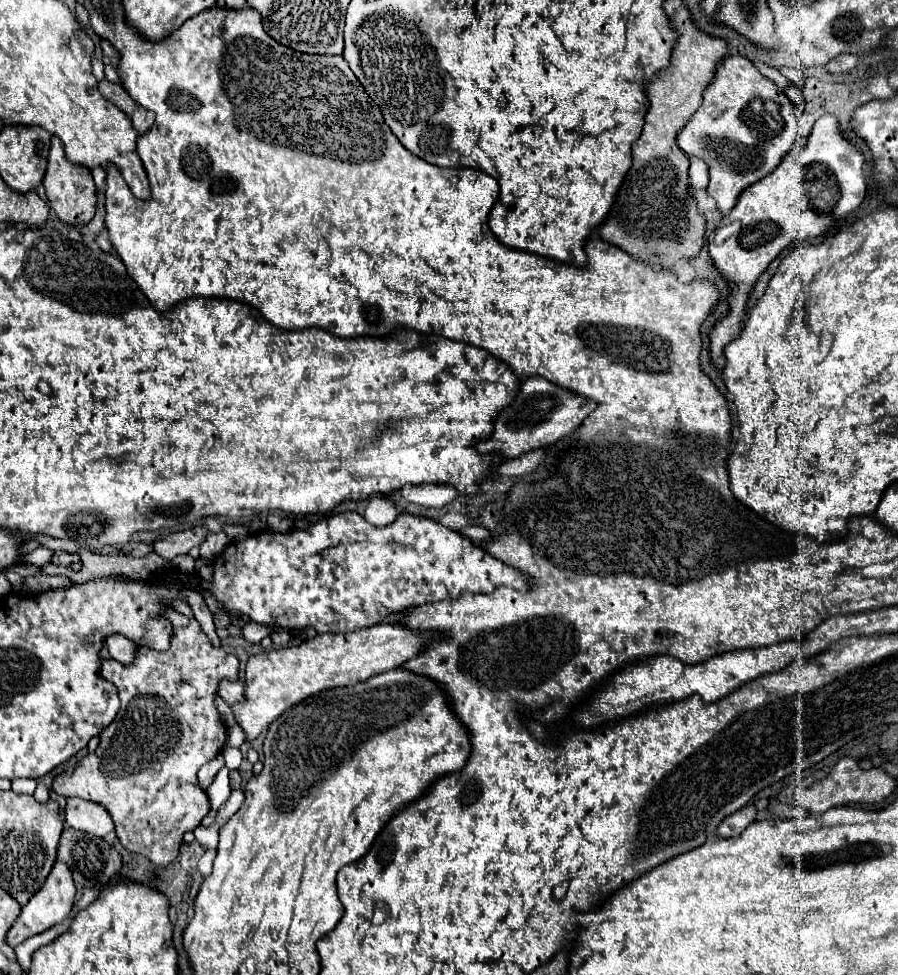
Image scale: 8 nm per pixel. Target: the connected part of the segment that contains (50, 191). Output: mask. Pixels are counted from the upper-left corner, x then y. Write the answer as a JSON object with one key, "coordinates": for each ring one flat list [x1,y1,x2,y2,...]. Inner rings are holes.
{"coordinates":[[57,136,51,138,51,150,49,150,49,166,43,180,49,206,53,208,55,216,65,224,87,224,95,214,95,184,93,176,85,166,71,164,65,158,63,144]]}

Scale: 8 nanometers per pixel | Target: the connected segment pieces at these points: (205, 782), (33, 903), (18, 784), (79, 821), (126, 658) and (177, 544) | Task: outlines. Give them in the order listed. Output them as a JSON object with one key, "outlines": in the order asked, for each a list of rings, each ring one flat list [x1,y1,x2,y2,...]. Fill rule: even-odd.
{"outlines":[[[215,756,215,760,209,760,201,770,198,771,198,781,203,790,209,788,209,784,213,782,213,778,217,776,217,772,223,768,223,756]],[[55,862,55,868,51,870,51,874,47,876,43,888,23,906,19,918,15,920,15,924,9,928,7,932,7,944,11,948,15,948,17,944,21,944,23,940,39,934,39,932,45,932,47,928,59,924,61,920,67,918,67,914,71,912,73,908,73,898,75,898,75,884,73,884,73,878,71,878,71,870,67,868,67,864,63,862]],[[17,778,13,780,13,792,17,794,33,794,37,782,33,778]],[[67,798,67,808,65,808,65,822,73,830,87,832,93,836,107,836,113,830,113,820,109,812,95,804,87,802,81,798]],[[115,634,115,636,107,636,107,648,109,648,109,654,123,662,123,664,131,664,133,662,133,652,135,652,135,644,131,640,127,640,125,636,121,634]],[[203,526,169,534,155,542,155,552,167,560,173,560,179,554,187,554,193,546,199,546,205,540,205,536,207,536,207,530]]]}

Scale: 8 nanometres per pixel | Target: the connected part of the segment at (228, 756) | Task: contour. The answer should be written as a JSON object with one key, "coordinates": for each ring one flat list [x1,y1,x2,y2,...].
{"coordinates":[[225,748,223,756,225,756,225,766,229,770,237,770,239,768,239,764,241,764,241,750,239,748]]}

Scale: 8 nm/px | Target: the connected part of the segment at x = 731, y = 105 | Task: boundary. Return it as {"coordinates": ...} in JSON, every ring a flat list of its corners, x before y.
{"coordinates":[[729,56,717,66,713,82,703,90,701,108,691,116,691,120,679,130,677,146,687,154,703,160,709,166,709,196,715,198,721,214,729,214,735,206,739,194,753,182,761,180,775,168,783,154,787,154,797,138,797,116,787,94,779,92,775,84,765,78,745,56]]}

